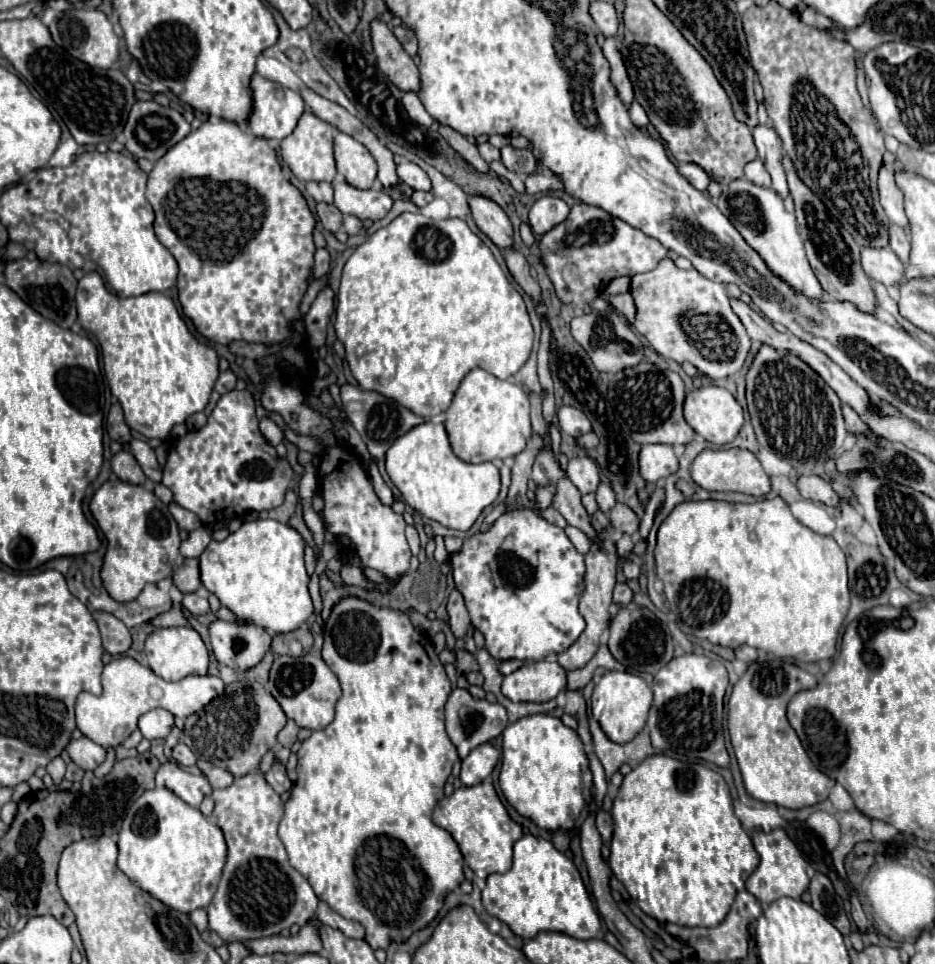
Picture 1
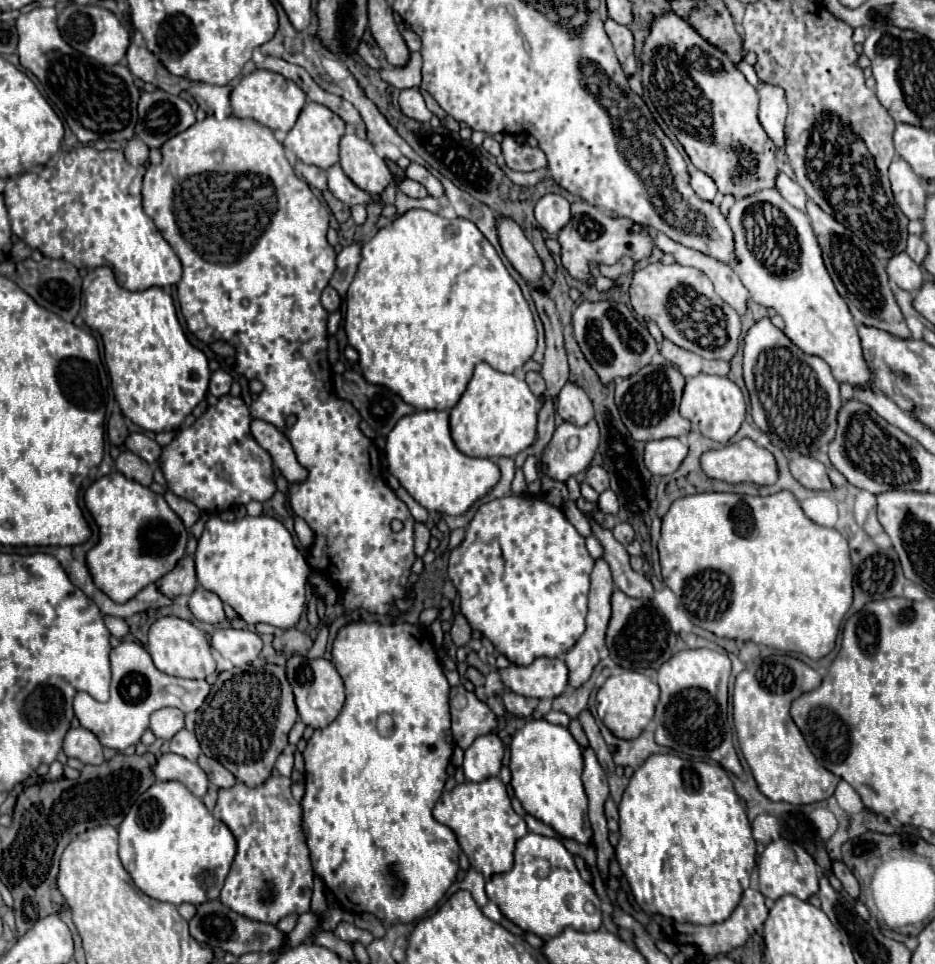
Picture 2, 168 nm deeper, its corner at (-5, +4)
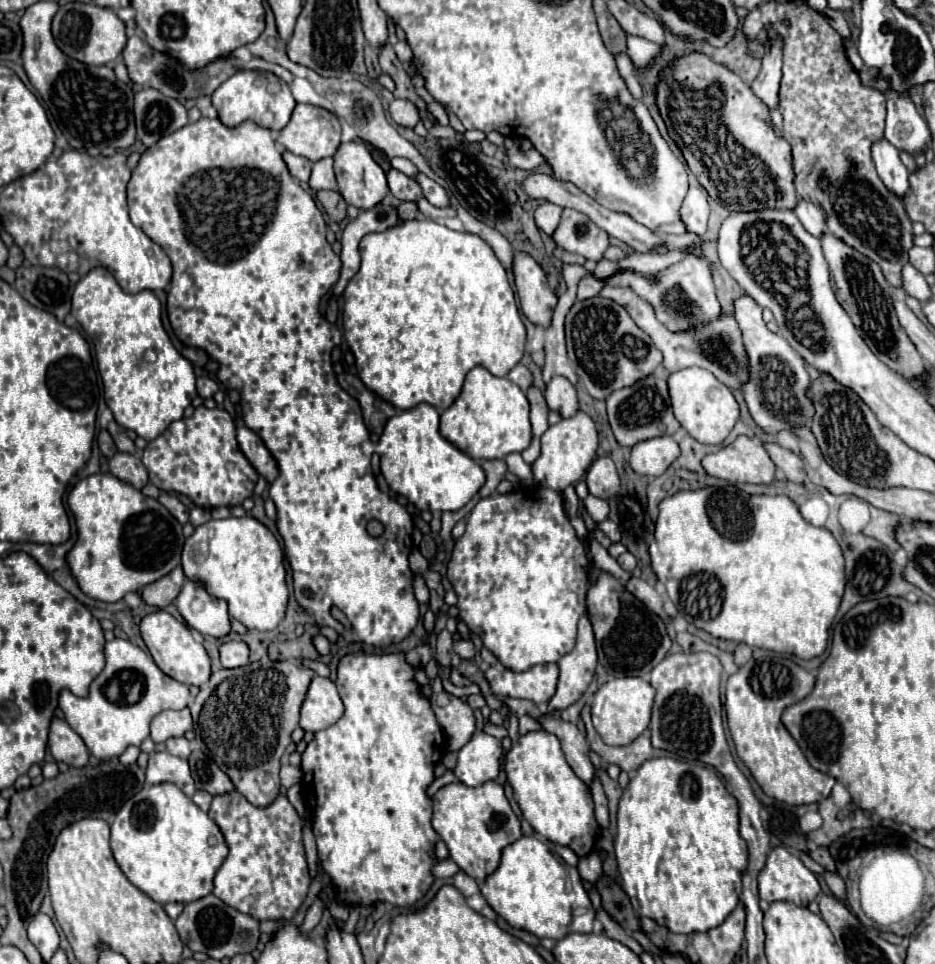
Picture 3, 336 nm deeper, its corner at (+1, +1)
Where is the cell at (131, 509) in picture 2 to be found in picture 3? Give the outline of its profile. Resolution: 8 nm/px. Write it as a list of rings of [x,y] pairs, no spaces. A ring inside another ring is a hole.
[[[92,474],[80,480],[68,494],[68,506],[74,512],[78,526],[76,546],[68,552],[68,566],[84,594],[102,602],[118,602],[128,592],[140,592],[146,584],[152,584],[172,572],[180,564],[184,546],[182,524],[154,498],[146,498],[134,486],[120,482],[112,474]]]

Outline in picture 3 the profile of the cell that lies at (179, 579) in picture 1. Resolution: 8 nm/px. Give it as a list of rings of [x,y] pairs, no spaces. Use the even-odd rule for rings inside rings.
[[[178,566],[176,570],[172,570],[170,574],[166,574],[164,578],[148,584],[144,590],[142,590],[142,598],[146,604],[150,606],[156,606],[156,608],[166,608],[170,606],[176,596],[180,594],[182,586],[186,582],[186,576],[182,572],[182,566]]]

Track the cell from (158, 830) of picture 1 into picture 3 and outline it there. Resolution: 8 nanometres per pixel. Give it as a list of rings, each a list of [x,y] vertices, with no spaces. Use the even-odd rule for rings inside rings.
[[[170,782],[156,786],[146,784],[120,808],[120,814],[116,814],[110,830],[112,830],[110,846],[120,870],[138,890],[142,890],[158,904],[168,902],[188,904],[208,896],[214,890],[214,874],[228,856],[228,844],[216,822],[210,820],[206,812],[202,812],[186,794],[180,792],[178,786]]]

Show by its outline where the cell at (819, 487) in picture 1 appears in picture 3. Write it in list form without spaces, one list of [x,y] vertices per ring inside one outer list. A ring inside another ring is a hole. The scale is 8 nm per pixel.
[[[766,444],[766,450],[768,450],[772,462],[776,464],[776,468],[780,468],[784,472],[786,480],[790,480],[794,484],[806,482],[806,470],[804,470],[800,456],[796,456],[792,450],[786,450],[778,444]]]

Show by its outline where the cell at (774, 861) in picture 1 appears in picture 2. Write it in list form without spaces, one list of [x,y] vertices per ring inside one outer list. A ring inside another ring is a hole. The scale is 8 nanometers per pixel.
[[[778,839],[766,845],[758,863],[758,875],[760,875],[760,893],[774,901],[784,895],[796,895],[798,899],[806,901],[810,895],[818,893],[818,865],[800,845],[790,843],[786,839]]]

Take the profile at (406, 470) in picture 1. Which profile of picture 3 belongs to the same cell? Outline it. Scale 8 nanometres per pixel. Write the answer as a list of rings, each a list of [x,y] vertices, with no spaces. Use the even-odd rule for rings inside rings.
[[[428,404],[392,416],[376,448],[380,454],[380,470],[390,488],[408,498],[418,510],[460,510],[486,482],[482,466],[440,436],[438,412]]]

